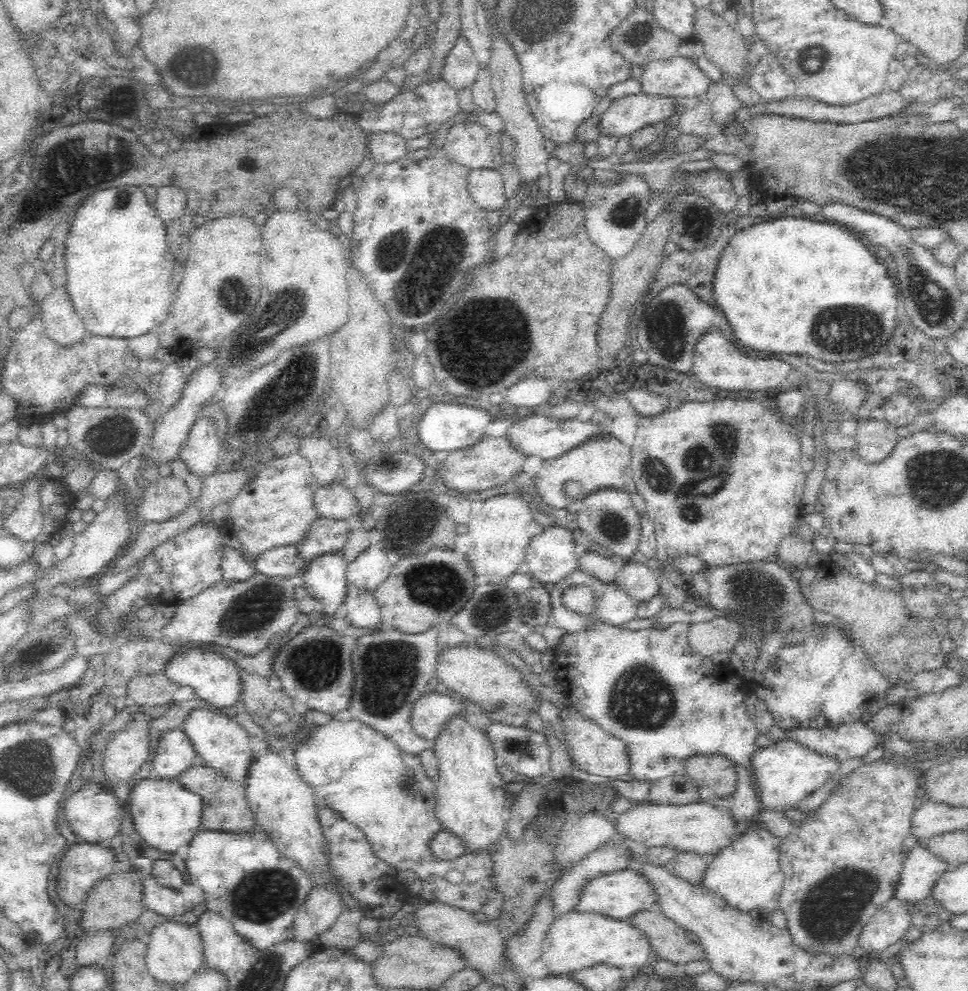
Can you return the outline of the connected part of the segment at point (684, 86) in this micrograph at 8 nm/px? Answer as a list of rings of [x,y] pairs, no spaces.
[[[680,56],[654,60],[643,66],[642,91],[650,95],[698,97],[707,93],[712,80],[698,67],[697,60]]]

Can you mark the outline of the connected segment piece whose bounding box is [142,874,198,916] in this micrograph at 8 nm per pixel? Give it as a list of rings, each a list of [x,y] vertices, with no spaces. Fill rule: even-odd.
[[[147,874],[144,880],[144,898],[142,902],[154,914],[176,916],[184,912],[197,912],[198,906],[184,898],[178,889],[160,886],[152,874]]]

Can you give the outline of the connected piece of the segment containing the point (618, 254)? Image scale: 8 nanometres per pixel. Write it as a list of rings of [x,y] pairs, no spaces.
[[[636,175],[625,176],[616,185],[604,183],[588,186],[586,195],[579,202],[582,220],[590,242],[600,248],[608,258],[622,258],[630,253],[649,222],[647,217],[649,186]]]

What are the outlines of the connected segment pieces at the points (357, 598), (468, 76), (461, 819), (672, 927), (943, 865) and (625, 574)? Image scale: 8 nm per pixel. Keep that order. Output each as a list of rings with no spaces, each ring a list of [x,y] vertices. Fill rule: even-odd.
[[[352,585],[348,587],[342,617],[355,628],[377,631],[383,628],[381,611],[371,592],[363,592]]]
[[[460,37],[451,50],[443,70],[443,80],[457,91],[471,87],[476,82],[481,63],[474,56],[466,39]]]
[[[466,711],[451,715],[438,735],[432,740],[432,750],[439,764],[439,779],[436,781],[436,816],[443,824],[443,828],[451,830],[454,834],[459,834],[466,841],[469,850],[487,848],[492,840],[500,836],[500,832],[505,828],[508,814],[507,793],[502,791],[506,779],[500,773],[500,765],[493,742],[487,735],[484,728],[476,728],[472,725],[475,718],[466,714]]]
[[[642,911],[628,920],[648,933],[657,957],[667,958],[681,967],[695,960],[708,960],[708,953],[698,941],[690,940],[687,929],[670,920],[663,912]]]
[[[924,844],[913,846],[912,850],[909,850],[907,853],[907,859],[904,861],[904,870],[902,870],[895,890],[896,899],[902,901],[905,905],[921,910],[923,903],[931,900],[934,887],[946,872],[948,872],[948,863],[945,860],[930,854],[930,851],[926,849]]]
[[[621,563],[613,584],[618,586],[638,606],[647,603],[659,594],[659,568],[644,563]]]

